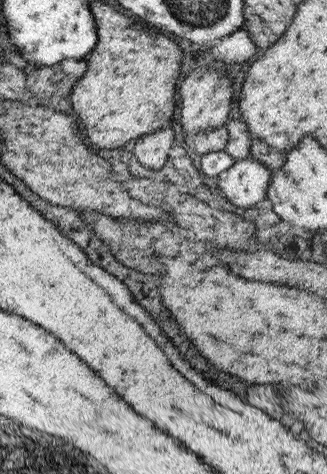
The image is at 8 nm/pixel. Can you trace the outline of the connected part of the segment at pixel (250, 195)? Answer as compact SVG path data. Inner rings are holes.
M253 157L233 162L227 170L218 174L217 186L221 196L235 206L255 208L266 200L266 188L270 170Z

